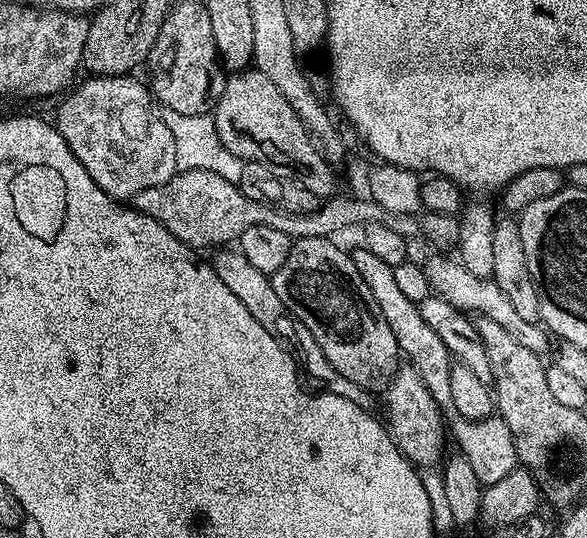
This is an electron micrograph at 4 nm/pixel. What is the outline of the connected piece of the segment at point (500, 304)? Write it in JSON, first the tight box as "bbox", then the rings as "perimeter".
{"bbox":[423,253,550,356],"perimeter":[[[440,253],[433,254],[433,256],[429,263],[423,264],[423,269],[435,294],[460,311],[465,313],[477,311],[475,313],[477,316],[498,321],[498,325],[502,325],[502,329],[506,329],[506,333],[510,333],[518,342],[526,345],[526,349],[530,349],[538,356],[545,354],[544,350],[548,347],[548,339],[550,340],[549,332],[540,323],[522,321],[522,317],[518,317],[518,313],[514,313],[510,301],[506,298],[506,293],[502,293],[502,289],[498,289],[495,279],[491,277],[479,279],[455,258],[445,257]]]}

